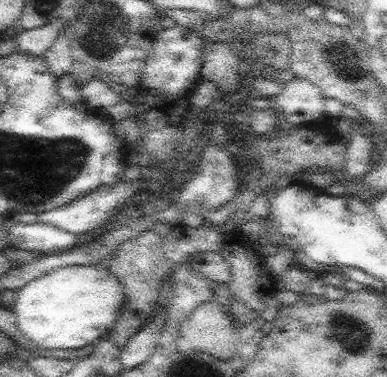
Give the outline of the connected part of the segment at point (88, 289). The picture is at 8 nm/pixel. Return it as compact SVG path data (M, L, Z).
M102 263L97 265L65 266L35 278L17 291L12 312L17 318L18 330L38 348L72 348L96 345L111 333L125 301L125 290L117 276Z

